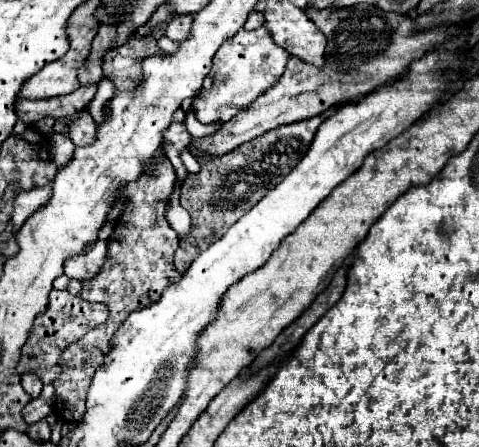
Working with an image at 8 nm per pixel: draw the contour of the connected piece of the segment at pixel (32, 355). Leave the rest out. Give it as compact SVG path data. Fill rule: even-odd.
M52 289L48 309L34 319L30 337L22 347L22 357L20 357L20 363L16 365L16 373L18 375L32 373L42 383L52 383L60 371L58 355L62 353L62 349L66 345L70 345L72 339L80 339L82 335L86 335L86 331L106 323L106 319L108 319L108 307L104 303L90 303L78 295L68 293L68 291Z

